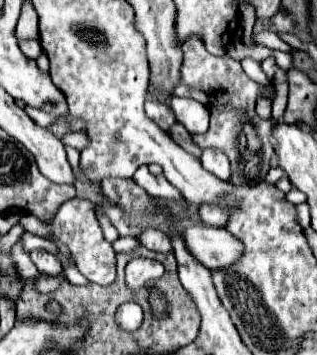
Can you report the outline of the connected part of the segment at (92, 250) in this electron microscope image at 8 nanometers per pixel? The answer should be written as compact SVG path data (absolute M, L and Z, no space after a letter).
M69 199L65 201L57 215L53 217L51 223L45 223L45 221L39 221L35 215L31 213L25 213L21 215L19 219L19 225L27 231L27 233L33 233L37 237L57 237L61 239L69 249L71 249L71 255L75 257L77 261L77 269L91 281L91 283L99 283L99 285L111 285L115 281L115 251L111 247L111 243L107 243L103 239L103 233L99 229L99 223L95 219L95 209L89 201L85 199Z

